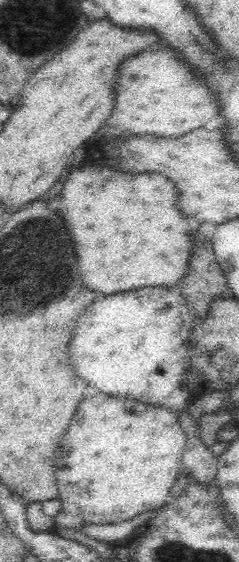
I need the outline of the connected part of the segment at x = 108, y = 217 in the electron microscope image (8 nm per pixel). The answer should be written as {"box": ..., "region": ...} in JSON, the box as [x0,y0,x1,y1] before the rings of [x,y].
{"box":[60,164,192,294],"region":[[[82,164],[70,173],[60,194],[60,214],[68,226],[74,242],[78,270],[84,286],[102,294],[116,294],[126,290],[138,290],[146,286],[176,286],[188,272],[188,260],[192,253],[192,230],[184,220],[184,214],[176,208],[178,186],[162,173],[124,173],[110,166]]]}

